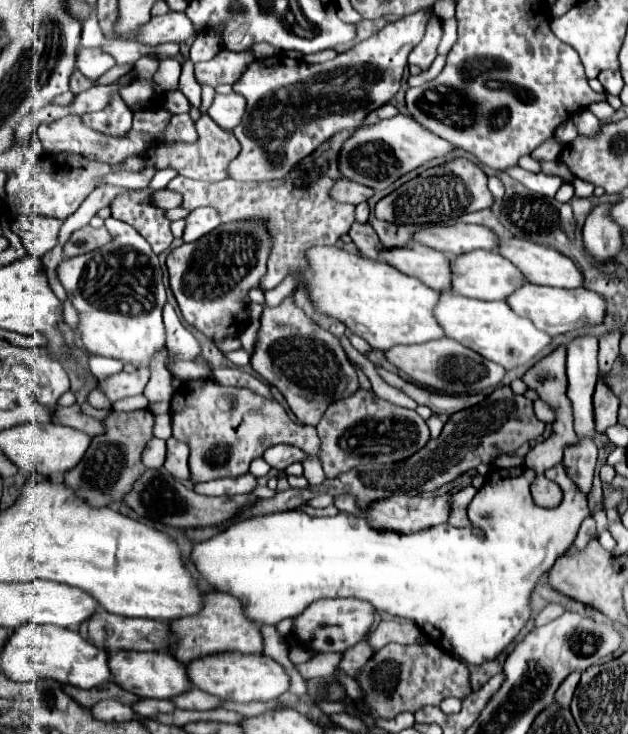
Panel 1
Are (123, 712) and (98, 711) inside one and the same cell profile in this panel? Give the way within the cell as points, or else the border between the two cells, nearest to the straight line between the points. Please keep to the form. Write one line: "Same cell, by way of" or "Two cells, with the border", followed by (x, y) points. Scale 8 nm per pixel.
Same cell, by way of (111, 710)

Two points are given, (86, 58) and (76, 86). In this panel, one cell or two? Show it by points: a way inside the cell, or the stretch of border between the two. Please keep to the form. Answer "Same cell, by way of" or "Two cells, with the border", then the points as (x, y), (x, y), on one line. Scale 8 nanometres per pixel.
Two cells, with the border (76, 66), (78, 66), (78, 70), (87, 79), (90, 79), (91, 81), (95, 82)

